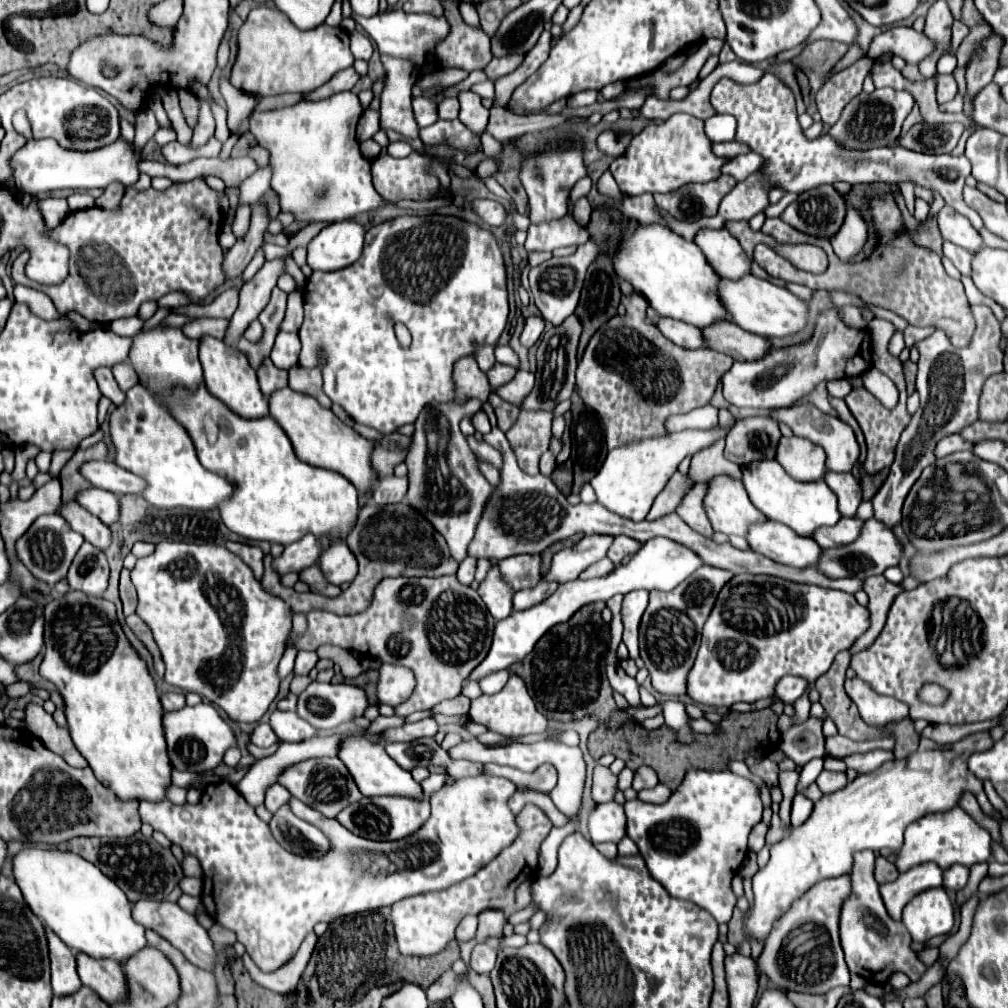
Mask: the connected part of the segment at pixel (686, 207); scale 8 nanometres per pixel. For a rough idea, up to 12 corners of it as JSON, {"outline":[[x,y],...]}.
{"outline":[[731,176],[685,184],[655,194],[659,208],[677,220],[715,216],[735,186]]}

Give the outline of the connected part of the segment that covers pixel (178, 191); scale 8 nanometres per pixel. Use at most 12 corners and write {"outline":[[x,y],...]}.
{"outline":[[127,186],[121,212],[71,212],[45,286],[61,314],[109,324],[227,282],[219,192]]}

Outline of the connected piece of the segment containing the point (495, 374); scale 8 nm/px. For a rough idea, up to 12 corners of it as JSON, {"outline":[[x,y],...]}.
{"outline":[[495,363],[486,374],[492,388],[509,382],[517,370]]}

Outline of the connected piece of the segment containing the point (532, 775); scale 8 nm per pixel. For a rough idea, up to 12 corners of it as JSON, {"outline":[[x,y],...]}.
{"outline":[[487,764],[485,774],[509,778],[519,788],[549,794],[557,784],[551,764],[535,772]]}

